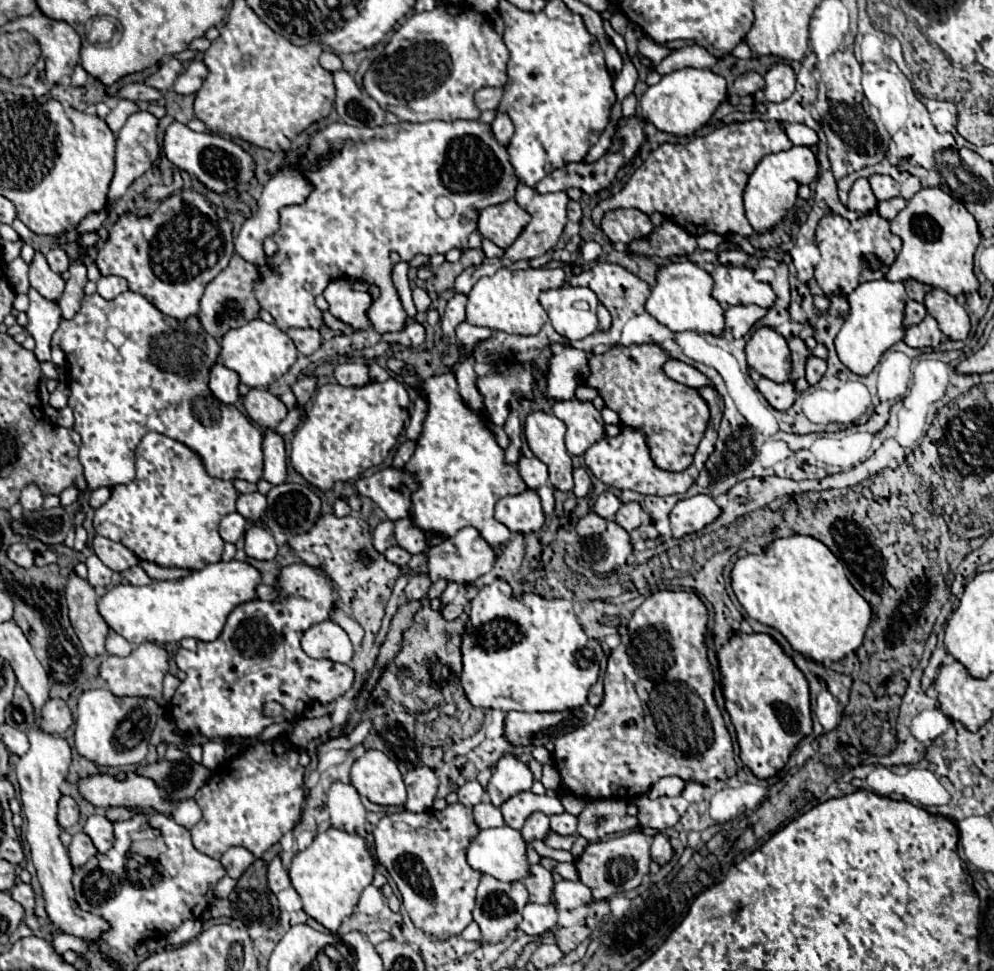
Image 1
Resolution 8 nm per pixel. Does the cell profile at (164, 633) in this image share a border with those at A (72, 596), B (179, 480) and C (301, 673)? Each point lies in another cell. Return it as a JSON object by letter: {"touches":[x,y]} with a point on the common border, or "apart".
{"A":{"touches":[100,613]},"B":{"touches":[205,566]},"C":{"touches":[225,621]}}

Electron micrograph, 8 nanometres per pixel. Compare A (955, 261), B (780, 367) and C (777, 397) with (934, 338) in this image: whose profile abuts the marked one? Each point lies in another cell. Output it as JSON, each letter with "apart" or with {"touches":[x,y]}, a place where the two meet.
{"A":"apart","B":"apart","C":"apart"}

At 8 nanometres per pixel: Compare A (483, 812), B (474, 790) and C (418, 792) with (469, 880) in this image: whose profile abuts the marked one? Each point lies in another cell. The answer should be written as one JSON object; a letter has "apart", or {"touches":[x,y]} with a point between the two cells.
{"A":{"touches":[474,819]},"B":{"touches":[465,804]},"C":{"touches":[418,811]}}

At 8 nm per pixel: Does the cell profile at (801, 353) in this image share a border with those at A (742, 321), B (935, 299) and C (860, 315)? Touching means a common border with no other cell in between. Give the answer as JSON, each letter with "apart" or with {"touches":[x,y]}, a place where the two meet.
{"A":"apart","B":"apart","C":"apart"}

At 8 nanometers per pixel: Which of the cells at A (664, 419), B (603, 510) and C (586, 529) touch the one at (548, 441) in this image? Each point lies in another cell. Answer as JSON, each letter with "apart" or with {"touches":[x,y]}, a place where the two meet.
{"A":"apart","B":"apart","C":"apart"}

